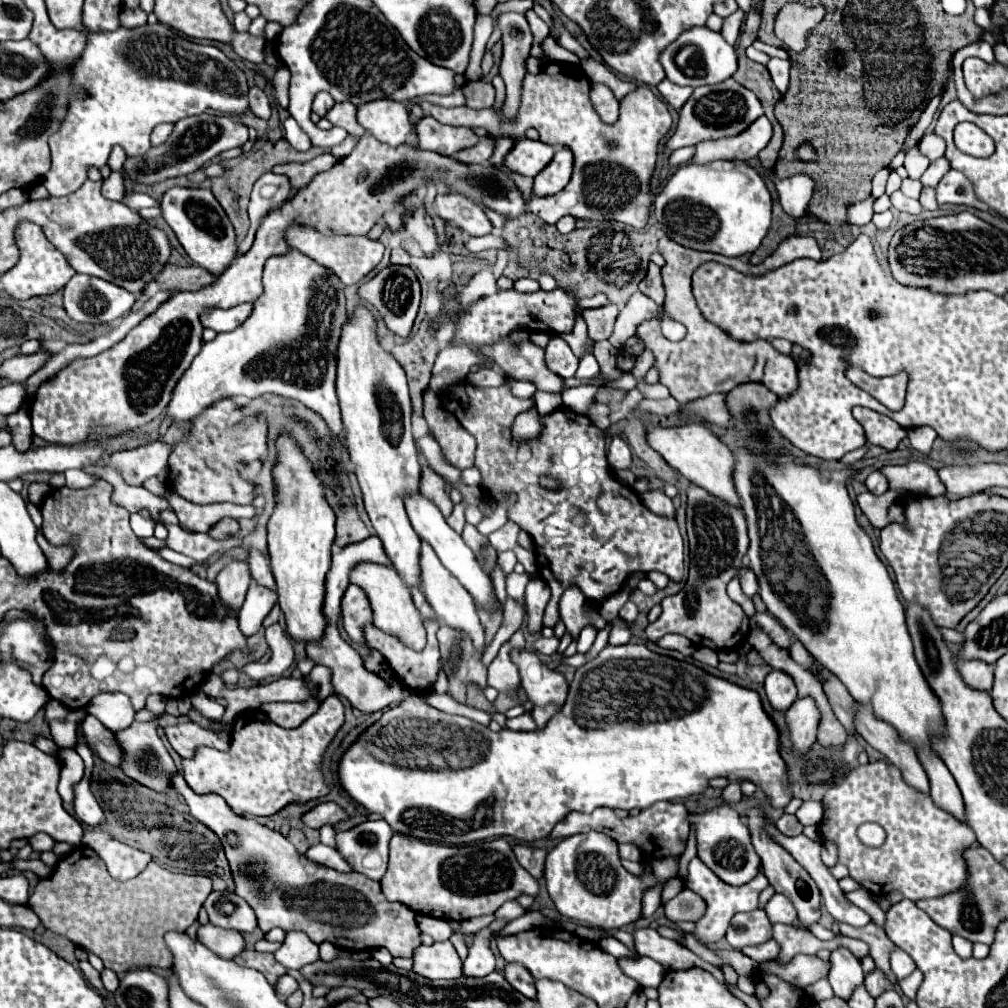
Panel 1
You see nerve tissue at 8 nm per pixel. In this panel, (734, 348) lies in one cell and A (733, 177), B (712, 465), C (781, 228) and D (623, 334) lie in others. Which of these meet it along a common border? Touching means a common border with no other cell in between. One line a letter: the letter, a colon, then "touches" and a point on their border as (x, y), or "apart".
A: touches (701, 250)
B: apart
C: touches (771, 253)
D: touches (644, 322)

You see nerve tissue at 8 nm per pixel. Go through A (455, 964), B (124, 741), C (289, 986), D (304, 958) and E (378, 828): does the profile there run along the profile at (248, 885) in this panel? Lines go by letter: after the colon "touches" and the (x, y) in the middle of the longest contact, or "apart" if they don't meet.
A: touches (414, 948)
B: touches (172, 780)
C: apart
D: touches (306, 935)
E: touches (366, 876)

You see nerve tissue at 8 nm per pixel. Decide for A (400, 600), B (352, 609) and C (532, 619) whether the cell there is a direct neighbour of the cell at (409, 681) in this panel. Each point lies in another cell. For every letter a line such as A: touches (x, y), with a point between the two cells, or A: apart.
A: touches (401, 639)
B: touches (363, 633)
C: apart

